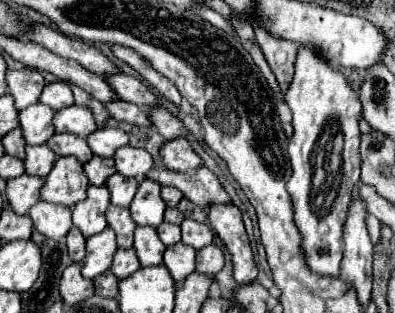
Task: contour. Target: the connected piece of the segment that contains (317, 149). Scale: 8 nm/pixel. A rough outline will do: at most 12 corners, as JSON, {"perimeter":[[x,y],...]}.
{"perimeter":[[299,47],[287,183],[309,269],[339,277],[361,101]]}

